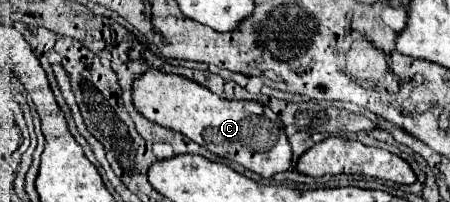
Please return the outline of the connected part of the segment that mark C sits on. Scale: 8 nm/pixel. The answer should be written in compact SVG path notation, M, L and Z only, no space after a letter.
M148 69L132 83L132 103L152 123L178 131L214 155L236 161L260 177L270 179L290 167L292 151L284 125L266 105L262 107L254 101L228 101L192 79L168 75L156 69Z

